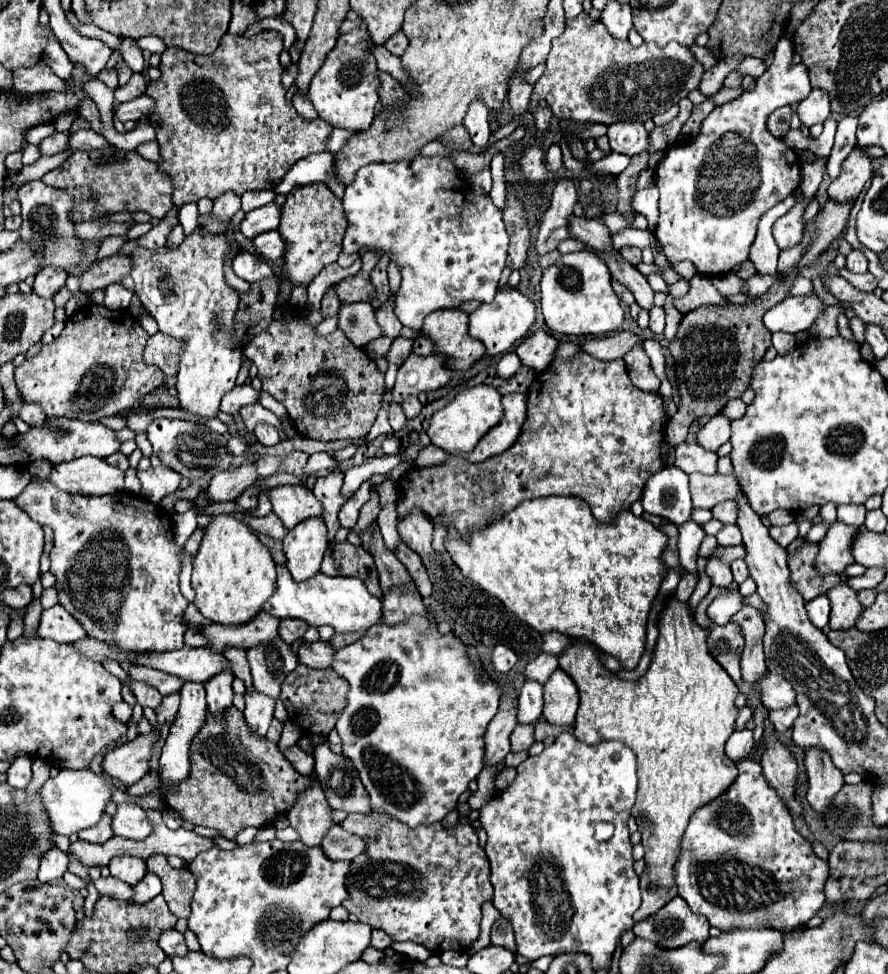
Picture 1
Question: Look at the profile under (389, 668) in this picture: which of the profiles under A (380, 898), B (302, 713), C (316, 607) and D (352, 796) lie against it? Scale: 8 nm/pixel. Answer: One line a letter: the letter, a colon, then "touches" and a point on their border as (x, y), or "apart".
A: touches (403, 821)
B: touches (346, 694)
C: touches (371, 626)
D: touches (360, 779)

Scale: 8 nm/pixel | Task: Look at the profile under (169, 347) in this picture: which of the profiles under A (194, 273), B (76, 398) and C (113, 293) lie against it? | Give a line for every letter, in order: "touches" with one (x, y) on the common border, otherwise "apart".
A: touches (180, 347)
B: touches (150, 364)
C: apart

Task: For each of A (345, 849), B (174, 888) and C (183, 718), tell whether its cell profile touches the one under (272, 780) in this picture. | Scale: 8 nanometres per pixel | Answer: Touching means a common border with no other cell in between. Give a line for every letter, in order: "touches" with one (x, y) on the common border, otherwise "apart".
A: apart
B: apart
C: touches (190, 761)

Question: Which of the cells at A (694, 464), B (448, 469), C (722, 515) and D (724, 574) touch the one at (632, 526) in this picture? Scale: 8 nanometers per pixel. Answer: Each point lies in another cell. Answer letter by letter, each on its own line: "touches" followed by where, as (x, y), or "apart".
A: apart
B: touches (538, 498)
C: apart
D: apart

